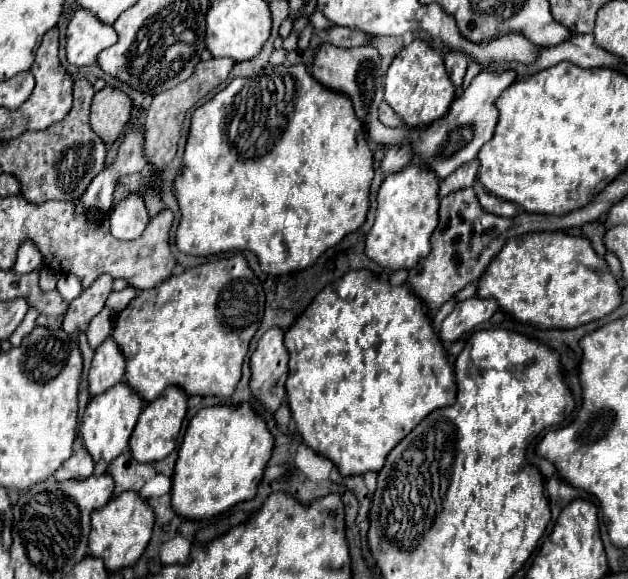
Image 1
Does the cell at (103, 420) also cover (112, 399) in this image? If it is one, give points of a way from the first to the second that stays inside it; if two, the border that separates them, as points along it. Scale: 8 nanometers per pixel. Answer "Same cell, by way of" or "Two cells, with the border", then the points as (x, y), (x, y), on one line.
Same cell, by way of (104, 409)

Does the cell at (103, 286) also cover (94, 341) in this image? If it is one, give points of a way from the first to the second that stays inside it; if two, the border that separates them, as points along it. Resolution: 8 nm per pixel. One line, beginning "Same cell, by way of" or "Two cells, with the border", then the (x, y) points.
Two cells, with the border (86, 333), (93, 318), (106, 305)

